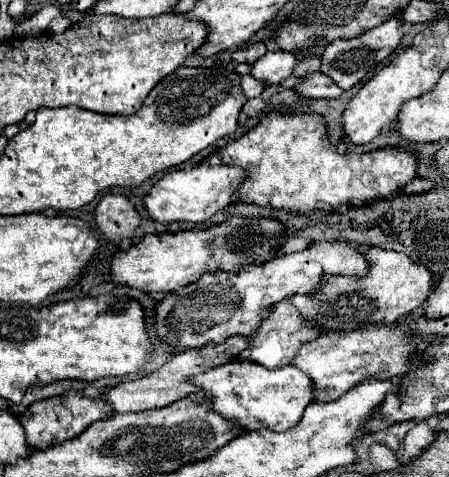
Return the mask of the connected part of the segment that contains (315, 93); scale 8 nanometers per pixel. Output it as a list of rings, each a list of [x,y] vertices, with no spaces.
[[[307,72],[303,82],[295,86],[295,92],[301,92],[301,96],[309,98],[339,98],[343,94],[343,90],[321,72]]]

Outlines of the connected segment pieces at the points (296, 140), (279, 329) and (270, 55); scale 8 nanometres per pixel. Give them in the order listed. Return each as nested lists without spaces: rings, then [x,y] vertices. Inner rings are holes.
[[[315,112],[265,114],[253,130],[239,140],[231,140],[219,150],[219,154],[223,156],[223,164],[239,166],[249,172],[249,178],[237,192],[239,202],[299,212],[315,210],[317,202],[339,206],[351,200],[369,202],[375,198],[387,198],[403,190],[417,176],[417,156],[399,146],[383,146],[365,154],[339,154],[329,142],[327,122]]]
[[[283,300],[281,304],[275,304],[271,310],[271,316],[267,320],[261,322],[259,330],[251,336],[253,342],[247,350],[243,350],[239,354],[239,358],[247,358],[253,362],[259,362],[261,366],[273,370],[273,368],[281,368],[291,364],[293,356],[299,352],[301,344],[307,344],[309,340],[315,340],[317,336],[323,334],[323,326],[321,324],[305,324],[305,320],[301,320],[301,312],[297,312],[297,308],[293,308],[293,304],[289,304],[289,300]]]
[[[267,52],[265,56],[261,56],[259,62],[253,64],[251,76],[265,84],[281,84],[281,80],[291,76],[295,64],[297,60],[291,52]]]

